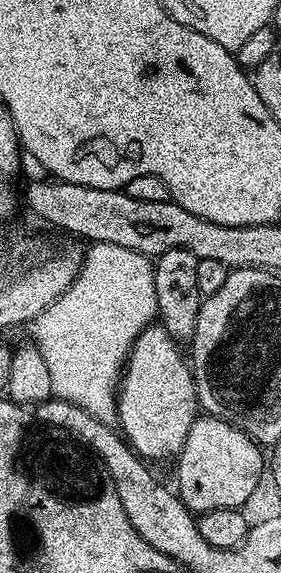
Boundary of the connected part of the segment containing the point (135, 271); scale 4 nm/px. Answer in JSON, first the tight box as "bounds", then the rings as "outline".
{"bounds":[30,243,157,427],"outline":[[[96,243],[89,249],[85,251],[79,274],[70,290],[32,321],[30,338],[49,367],[53,397],[77,405],[103,424],[113,427],[118,420],[116,398],[124,366],[138,334],[157,317],[154,267],[149,257],[114,243]]]}

